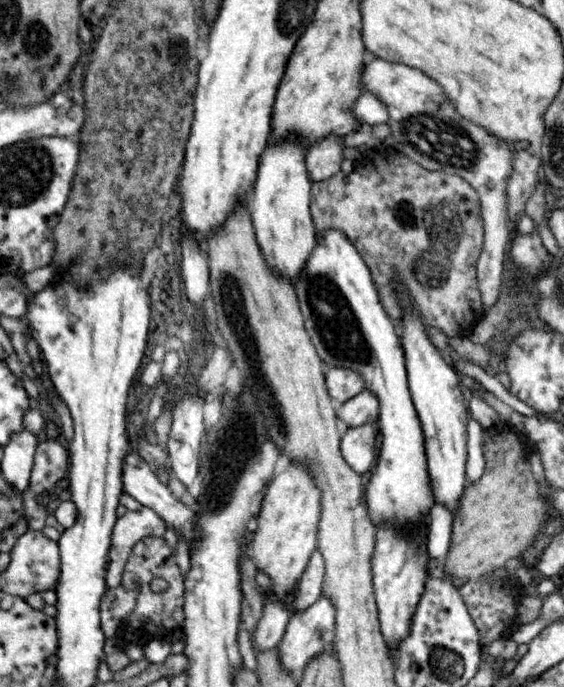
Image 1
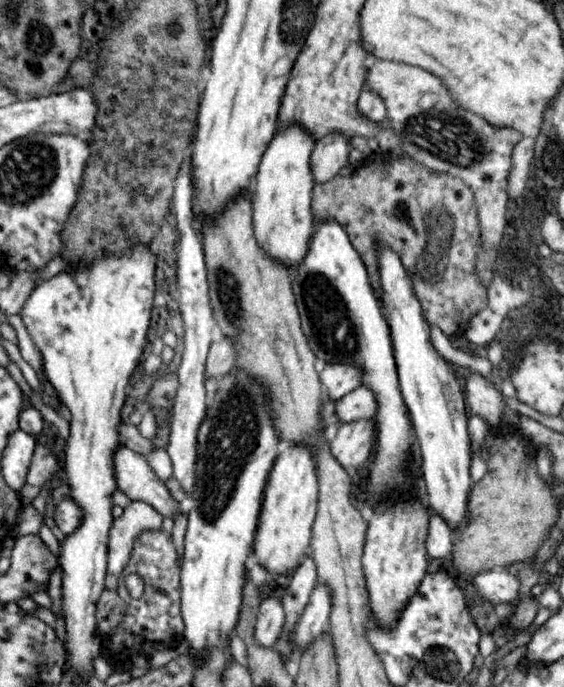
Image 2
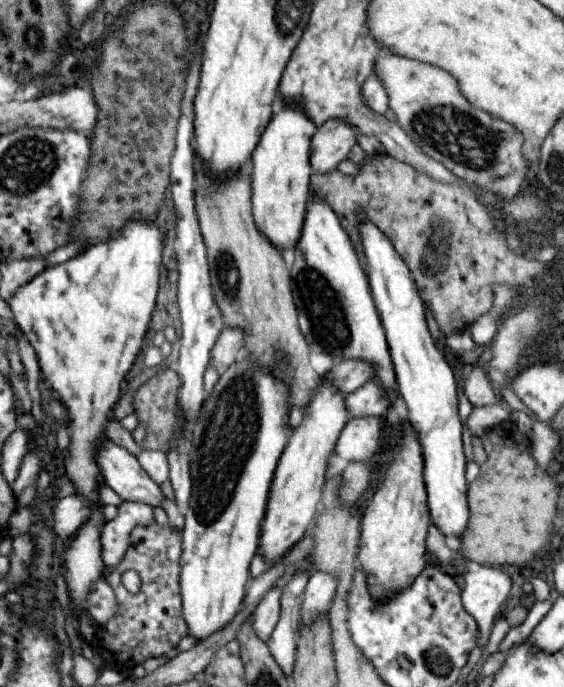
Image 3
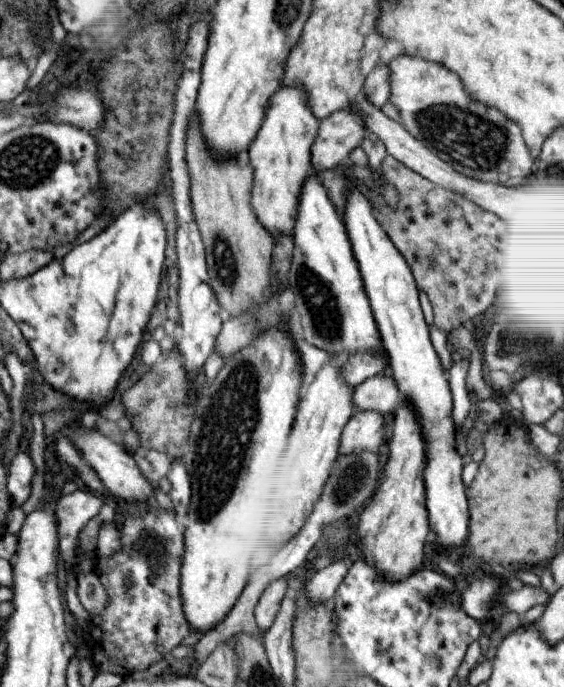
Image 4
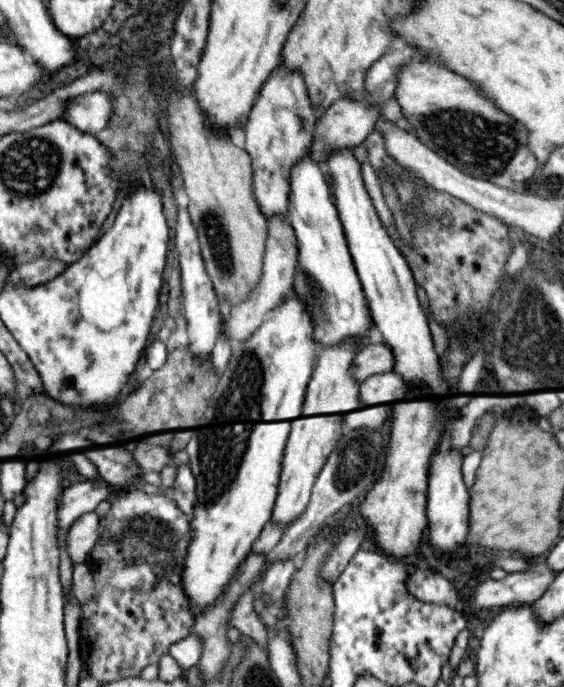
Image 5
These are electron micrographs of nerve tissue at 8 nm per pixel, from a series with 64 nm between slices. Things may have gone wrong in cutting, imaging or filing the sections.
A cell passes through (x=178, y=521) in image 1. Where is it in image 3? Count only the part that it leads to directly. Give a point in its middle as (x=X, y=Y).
(x=121, y=470)

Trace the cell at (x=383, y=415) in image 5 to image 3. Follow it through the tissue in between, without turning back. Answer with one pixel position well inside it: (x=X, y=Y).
(x=361, y=438)

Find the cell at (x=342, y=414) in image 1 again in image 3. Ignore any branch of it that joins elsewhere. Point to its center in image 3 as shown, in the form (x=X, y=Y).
(x=372, y=400)

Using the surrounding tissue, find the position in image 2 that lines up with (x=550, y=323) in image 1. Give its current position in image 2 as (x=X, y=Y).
(x=548, y=324)

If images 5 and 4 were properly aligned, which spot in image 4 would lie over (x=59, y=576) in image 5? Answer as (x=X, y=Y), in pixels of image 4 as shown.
(x=61, y=577)

